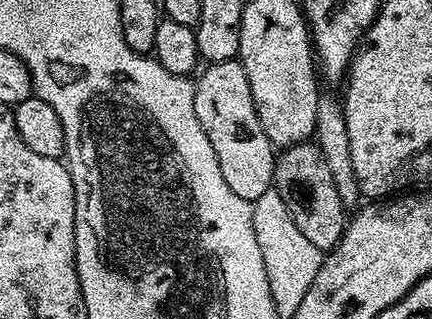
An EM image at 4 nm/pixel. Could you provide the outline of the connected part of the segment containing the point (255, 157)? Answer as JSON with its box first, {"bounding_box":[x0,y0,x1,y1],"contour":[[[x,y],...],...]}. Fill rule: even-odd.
{"bounding_box":[193,60,275,202],"contour":[[[240,60],[214,61],[200,70],[201,78],[196,78],[193,94],[195,95],[195,115],[199,115],[199,127],[207,131],[207,139],[211,139],[211,147],[215,147],[215,159],[219,159],[219,171],[223,171],[223,179],[227,187],[239,195],[239,199],[255,202],[263,191],[273,188],[273,167],[275,164],[275,147],[267,139],[263,131],[263,123],[259,123],[259,115],[255,111],[255,103],[251,99],[251,83],[247,83],[247,71]]]}

